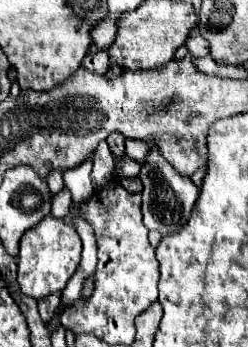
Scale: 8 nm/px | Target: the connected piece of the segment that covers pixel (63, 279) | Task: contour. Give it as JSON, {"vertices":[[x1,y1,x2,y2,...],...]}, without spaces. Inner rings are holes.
{"vertices":[[46,217,36,227,28,229,20,241,18,253,18,285,20,291,36,301,46,299,52,293,62,293,66,289,68,279,74,275,80,263,82,241,74,227,66,227,62,219]]}

